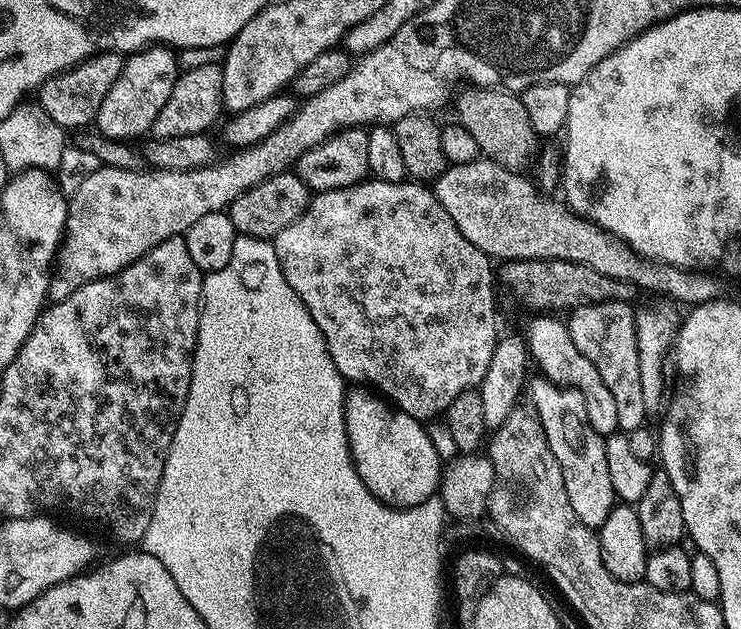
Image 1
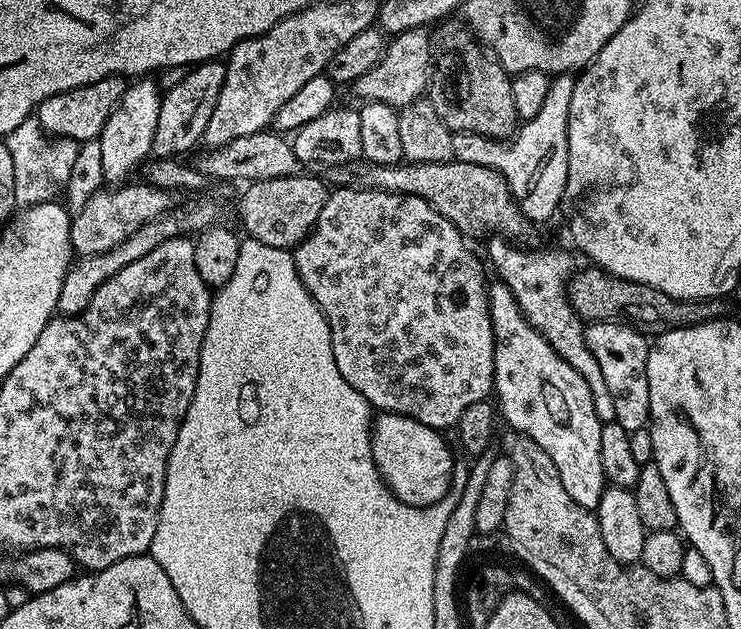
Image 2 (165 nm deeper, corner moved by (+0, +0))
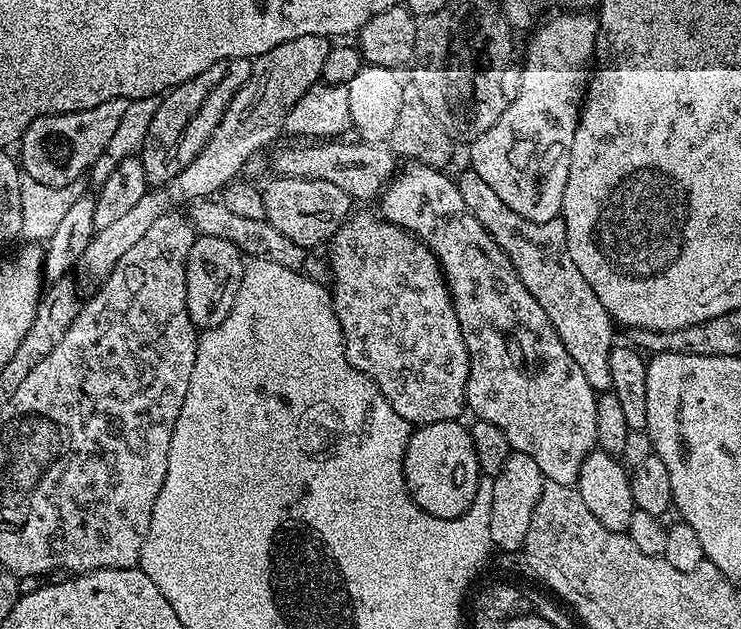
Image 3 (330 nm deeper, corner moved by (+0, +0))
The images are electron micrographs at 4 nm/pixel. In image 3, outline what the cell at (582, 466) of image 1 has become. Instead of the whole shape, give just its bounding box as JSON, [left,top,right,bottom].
[379,163,598,486]

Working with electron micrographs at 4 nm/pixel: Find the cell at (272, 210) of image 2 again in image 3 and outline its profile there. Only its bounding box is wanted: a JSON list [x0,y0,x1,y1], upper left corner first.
[262,176,354,250]

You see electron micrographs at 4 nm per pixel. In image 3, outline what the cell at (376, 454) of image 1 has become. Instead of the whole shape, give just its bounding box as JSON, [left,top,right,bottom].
[404,420,481,520]

